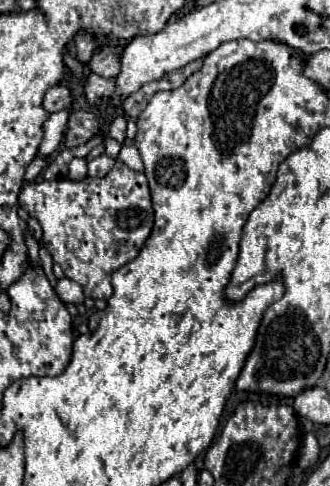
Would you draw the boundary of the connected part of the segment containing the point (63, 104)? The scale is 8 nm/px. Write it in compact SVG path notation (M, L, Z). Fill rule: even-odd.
M53 85L53 87L47 89L47 93L43 97L43 107L49 113L55 113L55 111L71 107L71 101L73 101L71 91L65 85Z

